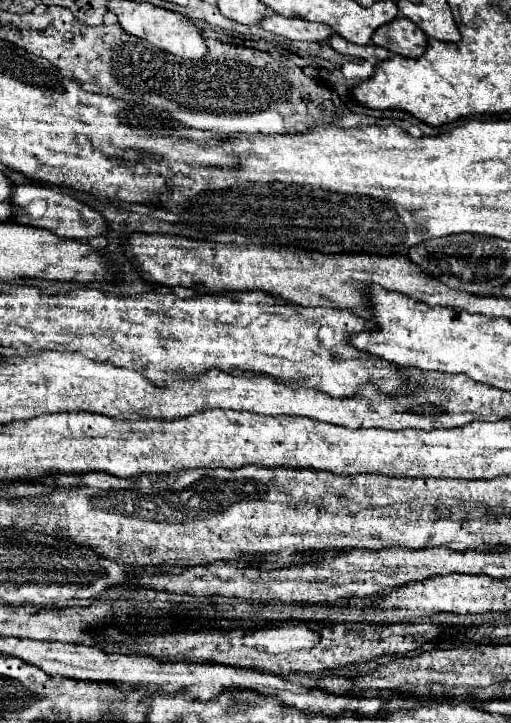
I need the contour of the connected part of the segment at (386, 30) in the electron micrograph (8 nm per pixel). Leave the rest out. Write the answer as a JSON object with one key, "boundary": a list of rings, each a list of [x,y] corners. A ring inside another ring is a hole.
{"boundary":[[[398,16],[390,24],[378,28],[378,32],[372,36],[372,42],[406,58],[420,58],[428,46],[426,34],[404,16]]]}

